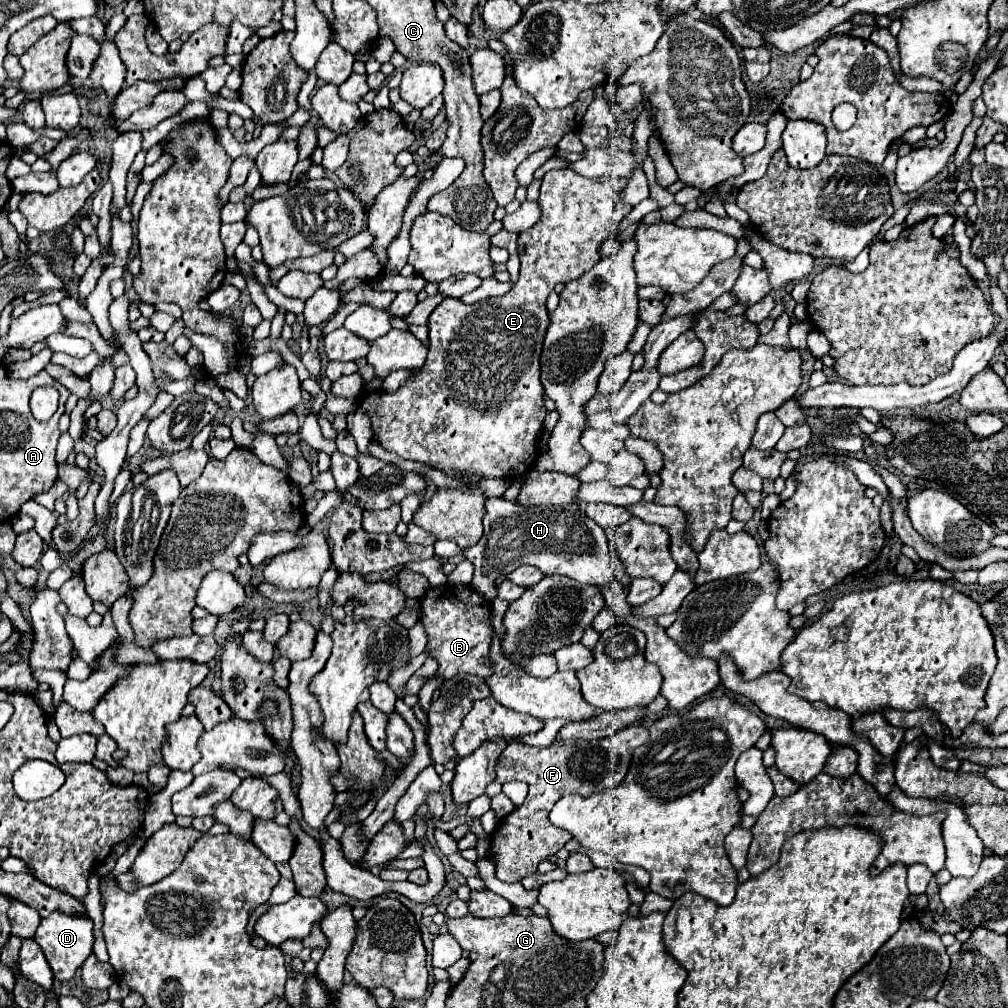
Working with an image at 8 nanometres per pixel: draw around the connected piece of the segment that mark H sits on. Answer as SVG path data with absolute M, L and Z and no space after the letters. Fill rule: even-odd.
M494 496L488 498L484 506L484 534L478 544L466 548L462 556L476 568L470 586L486 600L496 598L496 578L502 578L524 564L536 566L542 574L562 574L592 586L604 586L614 578L608 554L610 540L606 532L574 502L564 504L562 508L534 508L522 506L516 500L506 500L504 496Z

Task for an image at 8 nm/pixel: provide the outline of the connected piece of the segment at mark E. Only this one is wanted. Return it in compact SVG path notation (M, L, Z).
M550 170L544 178L542 178L542 188L540 188L540 198L538 198L538 204L540 204L540 210L542 210L542 216L540 220L528 228L526 232L520 234L518 238L518 256L520 256L520 276L516 280L516 284L512 286L512 290L500 298L486 298L486 300L480 300L476 304L464 304L460 302L458 298L444 298L436 310L430 314L428 318L428 326L430 326L430 346L428 346L428 358L426 358L426 366L422 368L422 372L418 374L416 380L404 384L400 390L388 394L388 392L372 392L362 404L360 408L370 416L372 420L372 434L374 434L374 440L386 448L388 452L396 454L398 458L404 458L404 460L418 460L418 462L426 462L434 468L438 468L440 472L444 474L456 474L456 472L468 472L468 474L478 474L482 478L502 478L502 480L512 480L512 478L518 478L522 474L526 474L536 458L538 458L538 440L540 440L540 432L544 428L544 418L546 418L546 408L544 408L544 390L542 390L542 384L540 384L540 352L542 352L542 342L544 342L544 336L546 336L546 330L550 326L550 316L548 316L548 310L546 310L546 298L548 294L554 290L554 286L558 282L572 282L576 278L580 278L584 272L588 272L598 260L600 260L600 254L598 254L598 246L602 240L610 238L620 220L630 212L630 206L624 206L620 202L620 190L626 186L626 178L610 178L610 176L602 176L602 178L584 178L584 176L578 176L574 170Z

